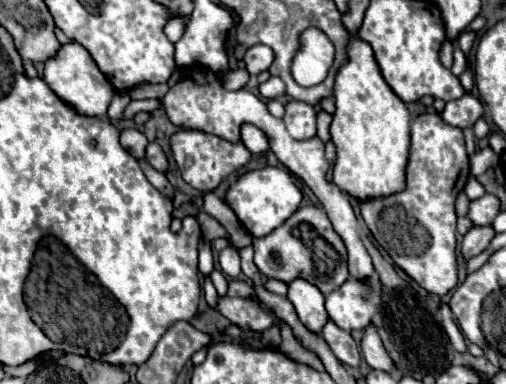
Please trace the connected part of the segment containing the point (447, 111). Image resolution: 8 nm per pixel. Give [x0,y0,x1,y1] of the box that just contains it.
[440,94,484,128]

